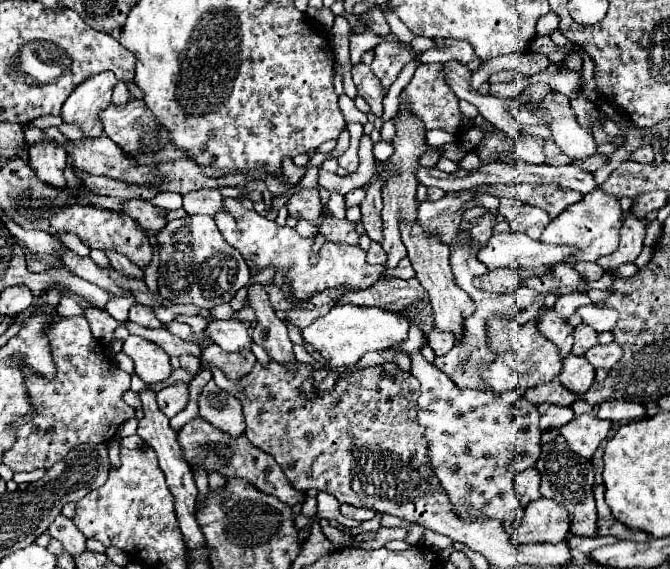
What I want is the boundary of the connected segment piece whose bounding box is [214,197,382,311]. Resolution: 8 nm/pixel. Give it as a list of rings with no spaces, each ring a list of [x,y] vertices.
[[[224,197],[224,211],[218,211],[216,225],[222,231],[224,239],[236,247],[248,265],[256,265],[260,269],[274,265],[276,271],[278,269],[286,269],[286,277],[292,279],[290,283],[290,293],[294,297],[294,301],[288,301],[282,293],[282,287],[274,287],[268,285],[264,287],[270,303],[276,311],[288,311],[292,307],[292,303],[296,301],[304,301],[304,297],[310,297],[314,293],[322,293],[326,289],[336,289],[336,287],[344,287],[348,285],[350,289],[366,289],[370,287],[374,281],[380,279],[382,275],[382,267],[380,265],[368,265],[366,263],[366,251],[362,251],[360,247],[354,245],[336,245],[336,243],[324,243],[322,251],[320,251],[320,261],[316,265],[310,263],[310,251],[312,251],[312,243],[314,239],[304,239],[298,235],[296,229],[290,227],[278,227],[274,221],[268,221],[266,217],[260,217],[254,209],[246,209],[238,199],[234,197]]]

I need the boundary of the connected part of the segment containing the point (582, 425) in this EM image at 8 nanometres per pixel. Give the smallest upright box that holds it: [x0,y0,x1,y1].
[562,415,612,459]

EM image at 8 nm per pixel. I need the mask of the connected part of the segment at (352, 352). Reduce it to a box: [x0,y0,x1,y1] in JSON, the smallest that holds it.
[302,305,410,367]

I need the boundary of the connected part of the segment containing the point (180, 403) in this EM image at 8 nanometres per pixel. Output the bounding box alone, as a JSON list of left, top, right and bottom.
[158,383,188,417]

